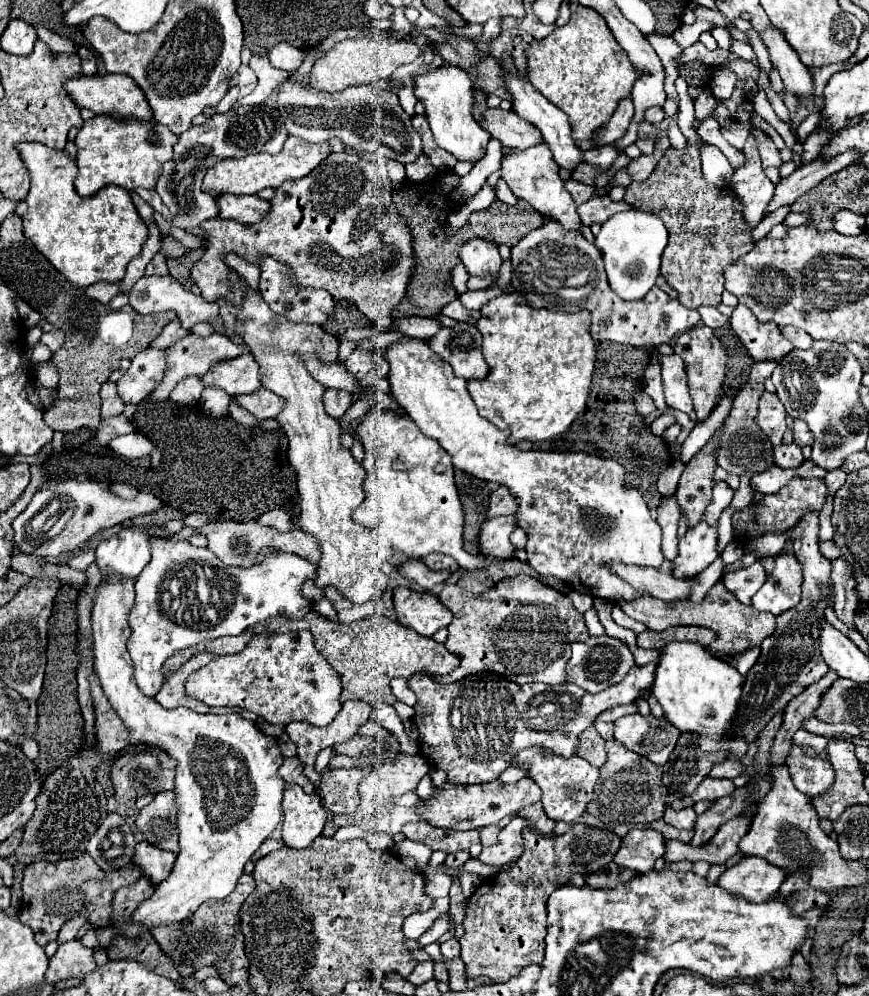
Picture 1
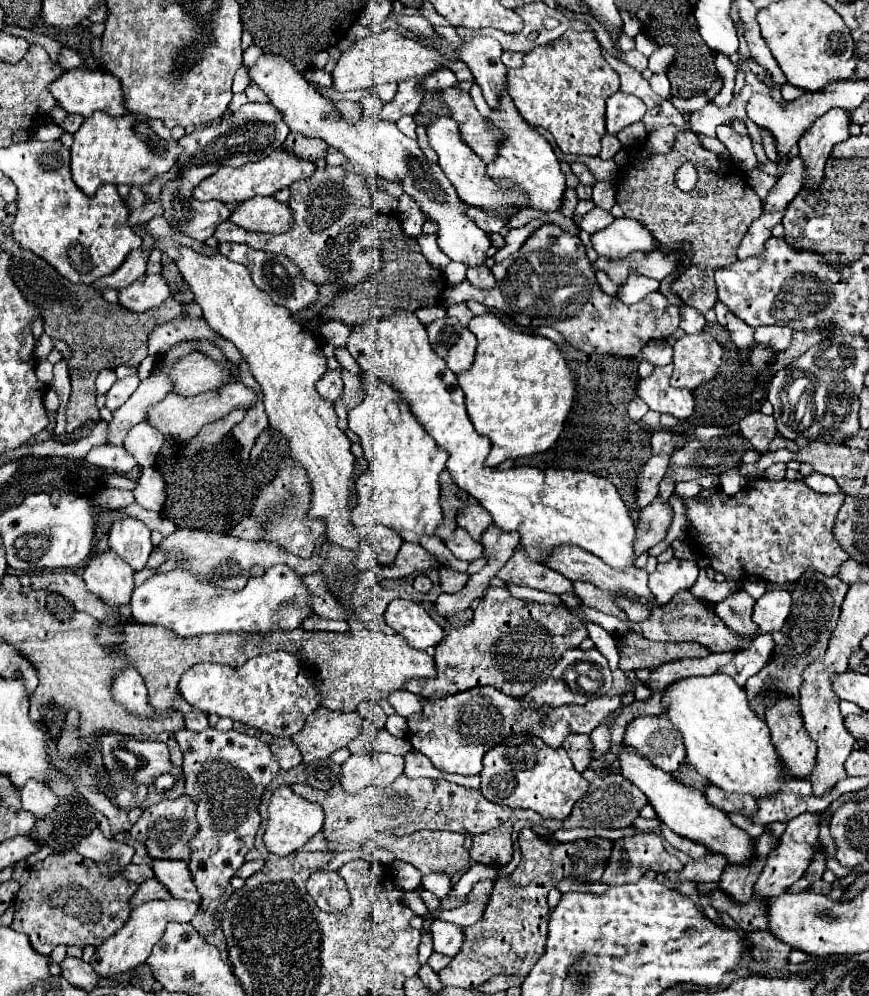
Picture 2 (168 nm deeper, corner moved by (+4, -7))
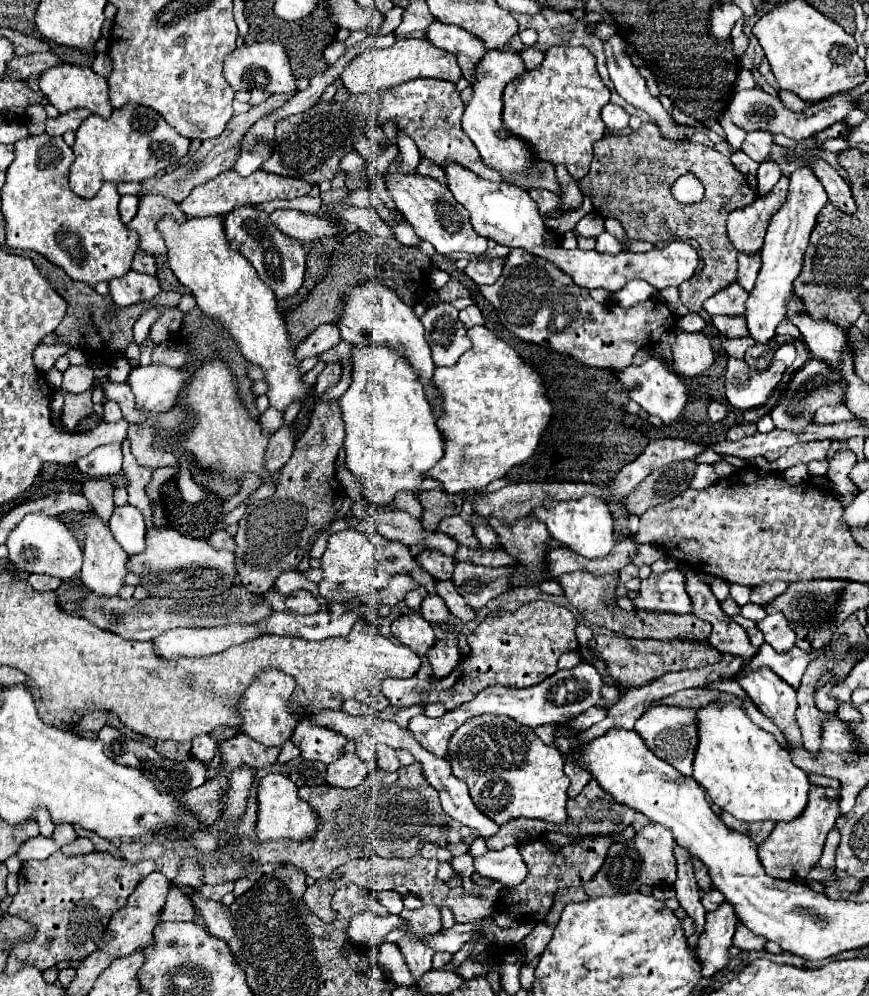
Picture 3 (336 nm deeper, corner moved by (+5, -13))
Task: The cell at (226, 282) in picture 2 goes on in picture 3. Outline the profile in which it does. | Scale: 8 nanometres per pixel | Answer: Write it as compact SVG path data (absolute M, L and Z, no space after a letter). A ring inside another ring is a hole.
M162 216L156 228L166 242L170 270L180 284L190 288L198 308L228 328L232 338L240 344L246 360L264 368L266 382L270 386L270 406L286 410L294 398L304 400L310 388L302 382L304 374L298 372L294 346L288 340L284 320L276 308L276 296L262 280L258 280L254 266L240 252L230 248L226 242L224 218L206 216L178 222L170 216Z

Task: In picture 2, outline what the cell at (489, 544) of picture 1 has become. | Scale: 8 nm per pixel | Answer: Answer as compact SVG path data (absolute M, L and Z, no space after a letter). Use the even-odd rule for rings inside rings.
M459 528L453 536L451 536L451 542L445 542L447 548L455 554L455 558L463 560L463 562L475 562L483 556L483 546L481 542L475 542L471 538L471 534L463 528Z

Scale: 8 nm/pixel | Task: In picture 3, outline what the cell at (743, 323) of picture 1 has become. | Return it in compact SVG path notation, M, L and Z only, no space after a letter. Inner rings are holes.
M710 316L712 324L718 328L718 332L726 338L742 338L748 336L746 322L742 316Z

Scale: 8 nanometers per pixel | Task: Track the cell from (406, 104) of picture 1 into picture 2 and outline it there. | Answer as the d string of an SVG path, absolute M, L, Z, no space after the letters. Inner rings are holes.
M401 116L399 120L397 120L397 126L399 126L399 130L403 132L403 134L407 134L409 138L415 138L415 120L413 120L413 116Z

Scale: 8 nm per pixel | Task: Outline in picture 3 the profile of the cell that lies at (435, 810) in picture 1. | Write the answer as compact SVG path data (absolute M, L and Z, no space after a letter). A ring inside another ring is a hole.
M422 764L400 766L396 772L384 772L382 768L370 770L366 780L352 790L334 786L302 786L300 798L318 814L318 830L308 840L278 840L260 842L248 854L248 862L254 864L286 864L302 870L306 876L318 880L354 858L388 856L388 858L412 858L418 852L420 842L434 842L452 852L452 856L466 854L478 832L466 828L446 816L440 806L438 792L432 788L424 774Z

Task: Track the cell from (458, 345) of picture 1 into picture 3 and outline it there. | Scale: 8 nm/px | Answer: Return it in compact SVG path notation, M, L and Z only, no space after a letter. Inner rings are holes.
M452 304L430 306L420 320L436 366L454 366L454 362L472 348L466 328L458 318L458 310Z

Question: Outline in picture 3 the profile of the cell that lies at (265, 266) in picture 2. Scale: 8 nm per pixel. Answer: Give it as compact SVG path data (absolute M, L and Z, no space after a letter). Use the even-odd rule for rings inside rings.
M242 204L232 208L224 216L224 226L228 232L230 246L234 246L234 250L238 250L242 256L248 258L248 262L256 268L260 280L274 290L276 298L288 298L298 292L298 288L304 282L306 252L298 240L282 234L270 222L268 212L262 212L256 204Z

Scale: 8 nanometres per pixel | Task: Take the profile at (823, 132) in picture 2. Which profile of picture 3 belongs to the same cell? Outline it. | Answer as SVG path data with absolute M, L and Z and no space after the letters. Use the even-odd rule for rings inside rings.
M806 166L796 168L790 176L788 198L786 198L784 206L778 210L778 214L772 218L772 222L766 230L764 248L760 252L762 268L760 268L756 286L746 300L746 314L744 314L746 328L748 328L750 336L760 344L768 344L774 338L776 326L786 316L786 302L792 296L792 282L798 278L798 274L802 270L810 232L816 224L818 212L826 206L826 202L828 202L826 190L822 188L820 180L810 172L810 168L806 168Z

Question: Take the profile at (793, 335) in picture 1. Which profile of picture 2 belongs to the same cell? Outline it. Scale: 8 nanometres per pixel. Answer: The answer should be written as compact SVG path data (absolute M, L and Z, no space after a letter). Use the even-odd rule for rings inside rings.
M763 326L755 330L755 342L771 348L773 352L783 352L793 340L793 330L787 326Z

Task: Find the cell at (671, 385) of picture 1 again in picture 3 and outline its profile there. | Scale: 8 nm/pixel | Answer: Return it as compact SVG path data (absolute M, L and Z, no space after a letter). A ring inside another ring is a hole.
M648 358L646 362L642 362L638 366L630 364L630 366L622 368L622 370L618 370L616 376L618 376L620 384L628 390L630 400L638 402L640 408L644 408L648 414L660 416L662 422L666 422L666 424L674 422L680 416L680 412L684 410L684 406L686 406L686 388L684 388L684 384L658 358Z

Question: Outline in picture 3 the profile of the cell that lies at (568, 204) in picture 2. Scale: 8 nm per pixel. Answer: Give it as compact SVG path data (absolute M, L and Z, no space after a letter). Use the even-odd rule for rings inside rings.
M530 188L528 194L536 200L542 216L544 216L546 212L550 212L550 210L556 210L556 212L558 212L558 194L556 194L556 192L542 190L542 188Z

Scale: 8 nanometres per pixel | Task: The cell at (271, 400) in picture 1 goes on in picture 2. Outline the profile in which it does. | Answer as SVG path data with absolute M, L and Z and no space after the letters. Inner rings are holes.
M233 382L233 384L227 384L219 390L215 390L215 392L203 392L203 394L197 394L197 396L179 396L179 394L171 392L163 402L159 402L159 406L153 406L147 412L147 420L155 428L159 428L167 438L183 442L183 440L193 438L205 424L225 418L235 408L243 408L243 410L253 408L257 404L257 400L259 400L257 392L243 386L241 382Z

